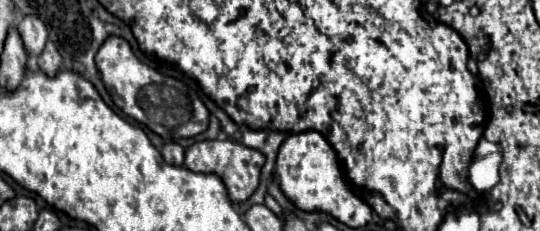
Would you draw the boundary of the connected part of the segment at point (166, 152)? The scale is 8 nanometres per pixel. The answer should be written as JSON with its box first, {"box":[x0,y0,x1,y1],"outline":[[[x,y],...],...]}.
{"box":[160,142,184,166],"outline":[[[166,142],[160,152],[162,152],[162,156],[168,164],[172,164],[172,166],[182,166],[184,164],[184,148],[180,144]]]}

